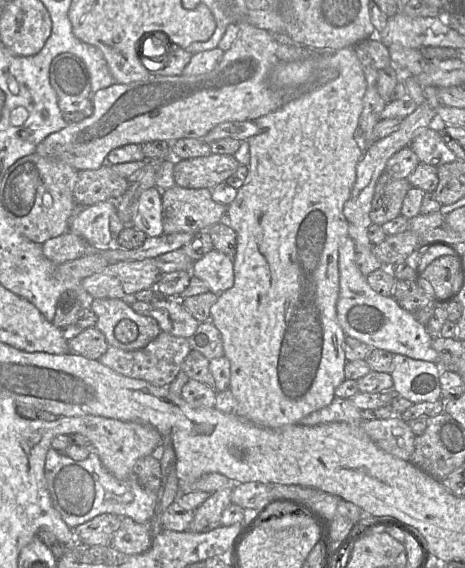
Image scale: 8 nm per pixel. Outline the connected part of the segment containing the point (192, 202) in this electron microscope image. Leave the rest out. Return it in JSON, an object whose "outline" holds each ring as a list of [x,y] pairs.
{"outline":[[[173,186],[162,192],[163,233],[191,233],[207,231],[224,221],[227,206],[215,202],[211,190]]]}

